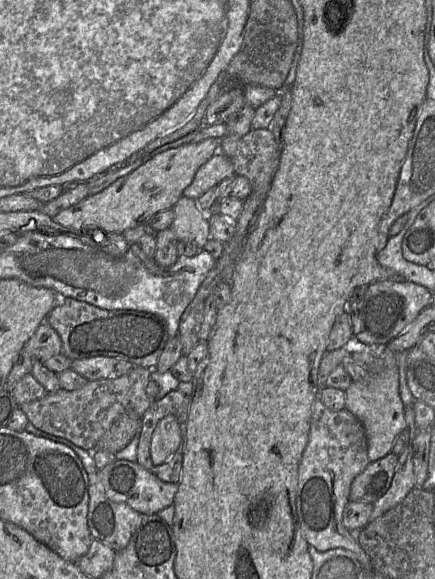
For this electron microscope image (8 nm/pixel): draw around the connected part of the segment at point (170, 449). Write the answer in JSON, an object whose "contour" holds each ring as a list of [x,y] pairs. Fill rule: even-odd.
{"contour":[[[173,415],[160,420],[153,432],[150,446],[154,465],[167,462],[177,451],[182,441],[180,425]]]}

